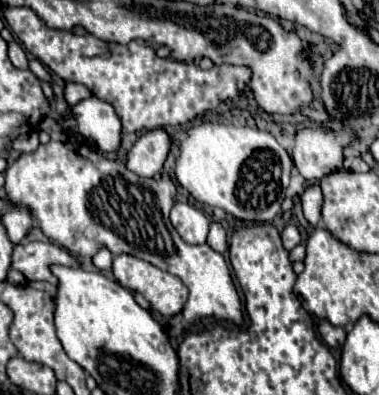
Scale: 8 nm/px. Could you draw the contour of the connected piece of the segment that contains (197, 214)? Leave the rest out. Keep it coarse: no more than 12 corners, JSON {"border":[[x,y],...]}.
{"border":[[175,202],[171,222],[187,244],[205,242],[209,220]]}

